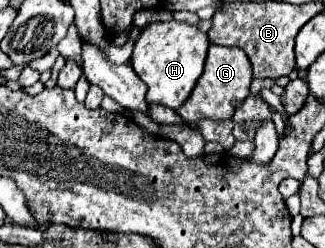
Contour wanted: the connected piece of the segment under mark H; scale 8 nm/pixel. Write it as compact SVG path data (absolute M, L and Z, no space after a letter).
M175 19L167 23L145 25L135 43L131 67L139 75L139 79L149 87L145 97L147 103L161 103L165 107L179 109L203 73L207 47L209 39L205 33L199 31L197 25L181 23Z

